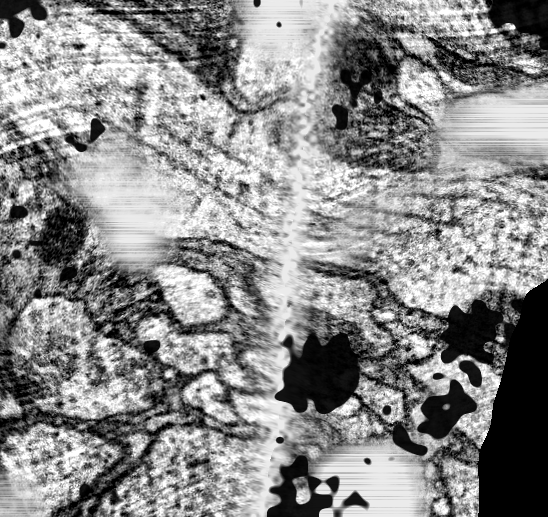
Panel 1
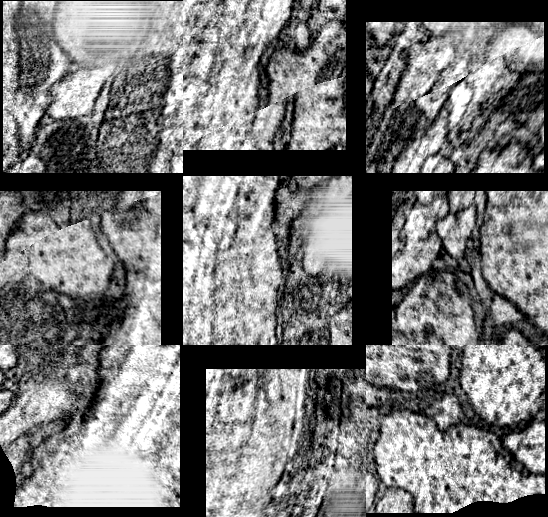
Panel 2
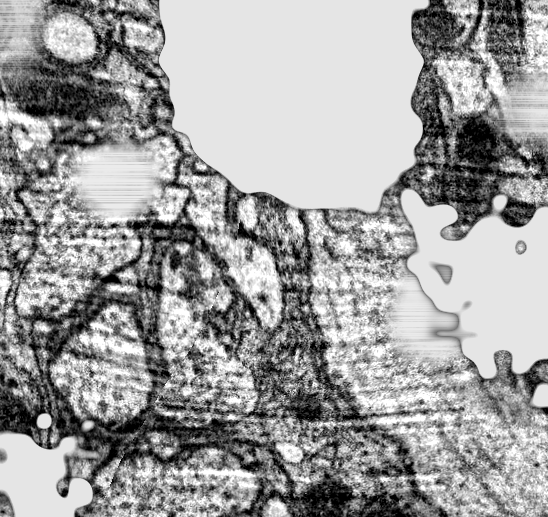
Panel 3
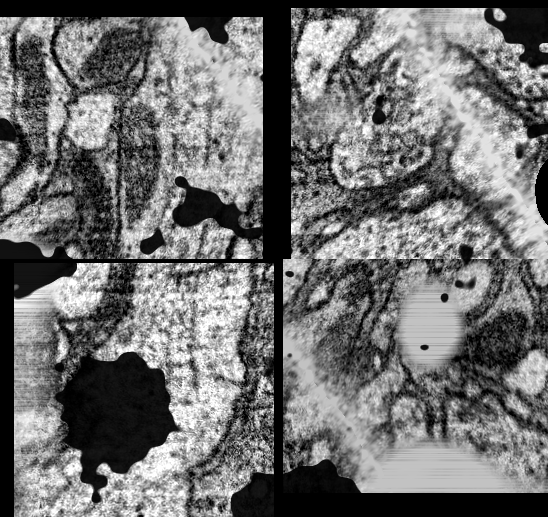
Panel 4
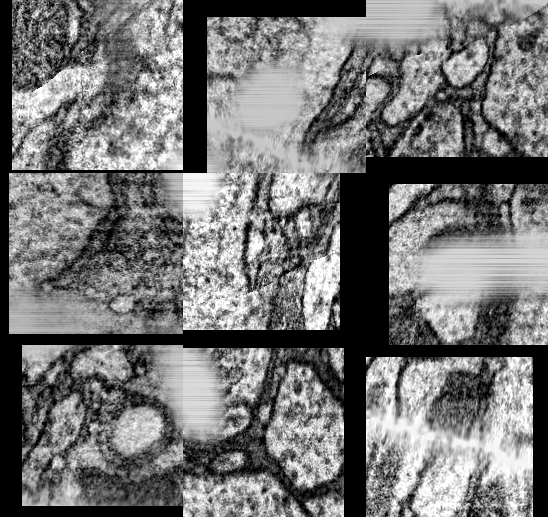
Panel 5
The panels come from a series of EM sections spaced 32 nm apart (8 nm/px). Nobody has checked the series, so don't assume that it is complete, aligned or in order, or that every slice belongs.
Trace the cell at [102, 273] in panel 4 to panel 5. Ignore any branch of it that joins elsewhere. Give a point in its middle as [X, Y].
[454, 307]

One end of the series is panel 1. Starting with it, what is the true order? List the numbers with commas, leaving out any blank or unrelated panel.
1, 2, 3, 4, 5

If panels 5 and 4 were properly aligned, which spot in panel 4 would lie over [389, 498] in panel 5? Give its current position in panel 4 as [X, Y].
[43, 130]

